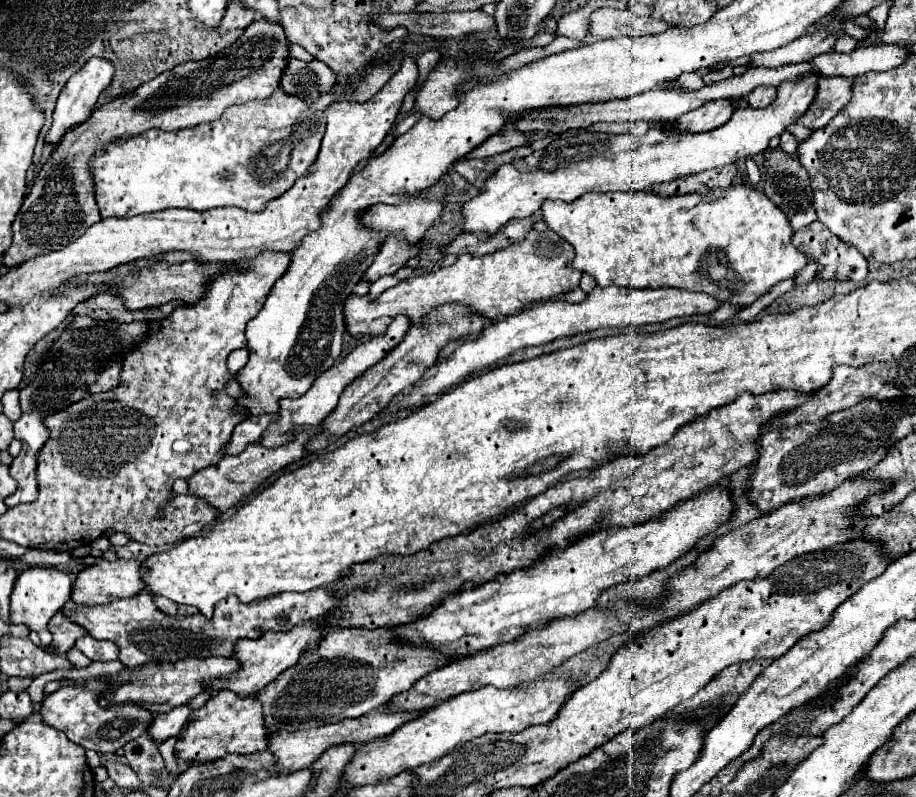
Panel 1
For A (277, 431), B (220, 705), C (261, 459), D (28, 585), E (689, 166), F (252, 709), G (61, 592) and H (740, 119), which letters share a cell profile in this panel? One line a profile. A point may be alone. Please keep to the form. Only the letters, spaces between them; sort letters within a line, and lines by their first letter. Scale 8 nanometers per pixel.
A
B F
C
D G
E H

